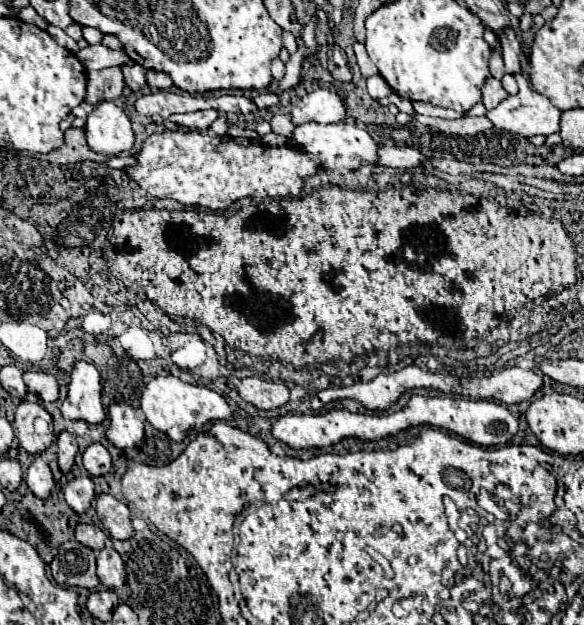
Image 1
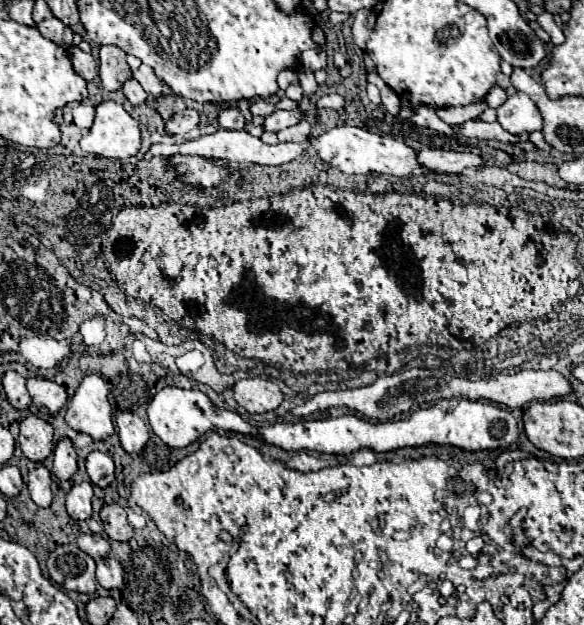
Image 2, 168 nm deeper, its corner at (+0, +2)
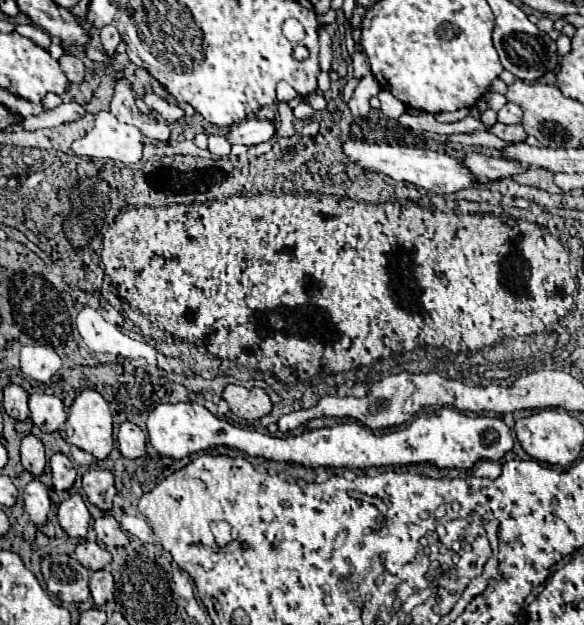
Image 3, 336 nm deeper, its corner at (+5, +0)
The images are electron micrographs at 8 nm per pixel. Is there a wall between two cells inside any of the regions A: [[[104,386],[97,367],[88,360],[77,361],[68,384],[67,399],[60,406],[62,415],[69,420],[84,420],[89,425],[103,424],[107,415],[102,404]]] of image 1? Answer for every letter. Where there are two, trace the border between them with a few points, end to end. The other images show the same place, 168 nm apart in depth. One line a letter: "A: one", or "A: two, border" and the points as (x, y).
A: one

